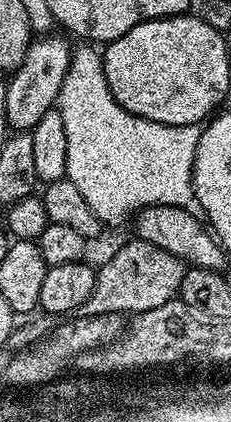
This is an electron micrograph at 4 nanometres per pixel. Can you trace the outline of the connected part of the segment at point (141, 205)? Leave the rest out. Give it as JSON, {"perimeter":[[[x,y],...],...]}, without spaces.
{"perimeter":[[[80,44],[73,49],[66,80],[62,80],[58,109],[66,130],[66,177],[82,192],[90,212],[94,212],[105,227],[120,226],[128,217],[131,219],[137,212],[151,210],[153,206],[187,207],[188,201],[193,201],[192,165],[201,127],[167,126],[126,112],[126,108],[114,100],[110,84],[106,84],[104,60],[95,45]]]}

